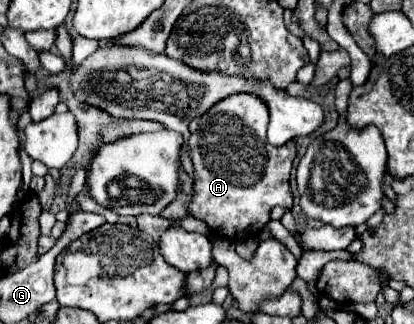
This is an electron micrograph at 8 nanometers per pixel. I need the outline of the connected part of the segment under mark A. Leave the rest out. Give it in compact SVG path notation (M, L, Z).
M233 94L231 98L219 100L207 114L199 118L197 132L191 134L187 146L189 156L193 158L197 178L195 178L195 198L191 202L191 216L209 224L211 230L225 236L227 240L245 240L253 238L263 230L269 222L269 212L273 206L291 208L293 206L293 192L289 184L293 160L297 156L295 142L285 142L283 146L273 146L267 142L267 124L269 124L269 110L267 104L255 94Z

